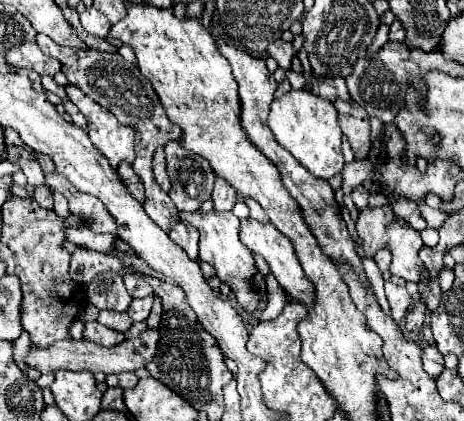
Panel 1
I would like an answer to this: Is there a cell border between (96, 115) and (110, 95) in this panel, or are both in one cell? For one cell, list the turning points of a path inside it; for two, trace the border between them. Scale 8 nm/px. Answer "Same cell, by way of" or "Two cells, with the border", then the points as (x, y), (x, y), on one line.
Two cells, with the border (69, 84), (80, 89), (87, 97), (90, 97), (101, 107), (111, 111), (119, 123), (128, 125), (135, 130), (134, 150), (136, 159), (133, 166)

